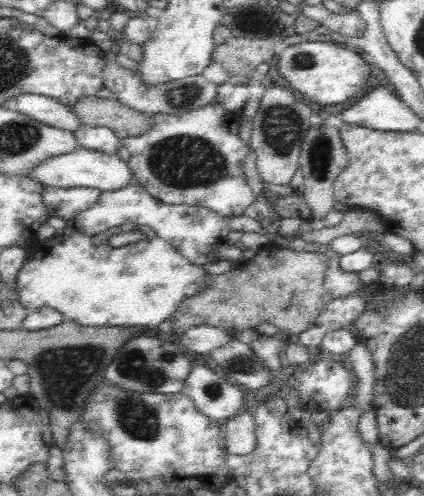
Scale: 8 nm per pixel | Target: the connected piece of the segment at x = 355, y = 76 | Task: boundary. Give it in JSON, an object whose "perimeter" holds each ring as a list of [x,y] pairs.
{"perimeter":[[[299,42],[285,47],[279,55],[278,72],[280,80],[302,100],[309,100],[321,106],[339,104],[355,96],[369,78],[368,60],[359,53],[337,43]]]}

